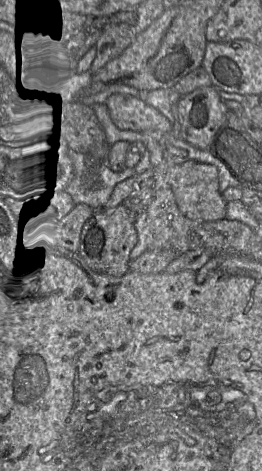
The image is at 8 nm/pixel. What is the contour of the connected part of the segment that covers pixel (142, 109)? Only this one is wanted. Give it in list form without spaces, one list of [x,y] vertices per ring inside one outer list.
[[[114,93],[105,103],[109,116],[119,129],[169,132],[169,120],[138,97]]]

